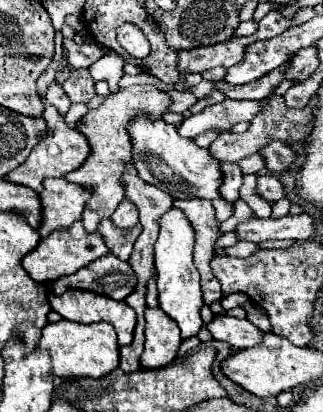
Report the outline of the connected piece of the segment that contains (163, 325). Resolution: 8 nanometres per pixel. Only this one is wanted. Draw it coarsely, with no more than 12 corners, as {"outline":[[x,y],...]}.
{"outline":[[145,311],[143,369],[169,365],[181,345],[177,323]]}

